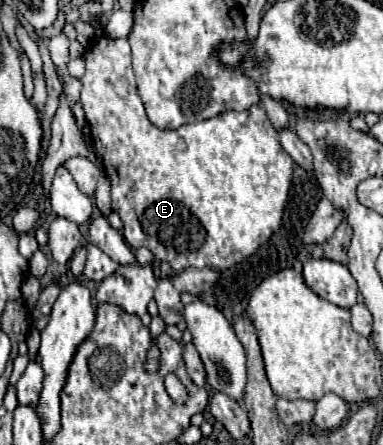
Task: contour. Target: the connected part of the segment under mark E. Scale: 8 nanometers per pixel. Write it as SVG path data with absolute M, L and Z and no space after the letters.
M101 36L99 40L91 42L83 54L83 62L85 62L85 74L81 76L81 106L85 110L85 118L89 122L91 128L91 140L95 146L95 152L101 156L103 160L103 168L105 174L111 182L111 198L113 198L113 212L117 212L123 220L123 228L125 228L125 242L131 248L141 248L147 246L157 262L169 262L173 270L185 270L185 268L219 268L225 270L233 264L239 264L243 258L251 256L261 244L269 242L269 238L281 228L283 224L283 212L285 206L289 202L289 190L293 186L293 160L289 158L289 154L285 154L285 150L279 144L279 134L277 130L271 126L265 110L255 104L247 110L229 110L229 112L221 112L209 120L201 120L201 122L193 122L193 124L183 124L177 130L159 130L157 126L153 126L145 114L143 102L137 94L137 84L135 84L135 76L133 76L133 68L131 68L131 46L125 38L109 38L109 36Z

